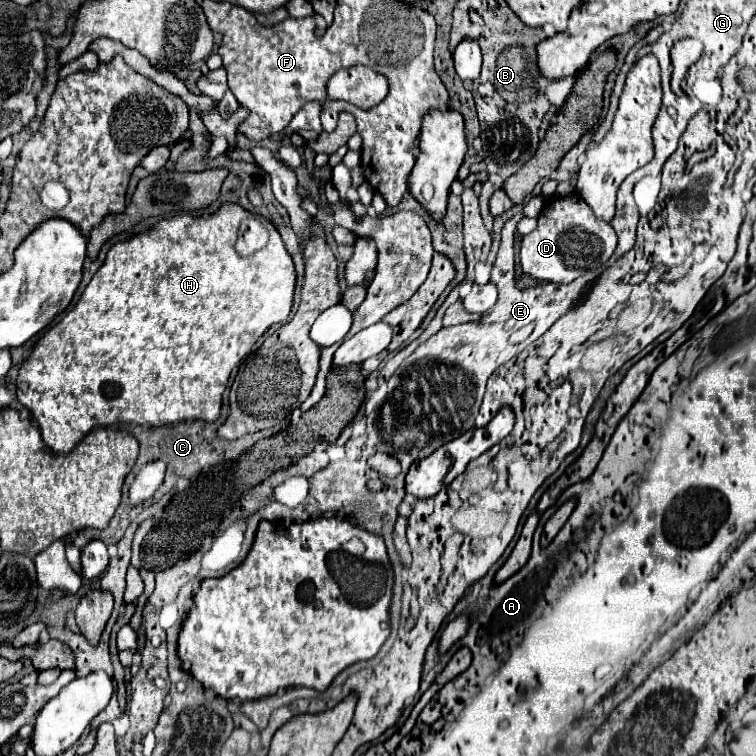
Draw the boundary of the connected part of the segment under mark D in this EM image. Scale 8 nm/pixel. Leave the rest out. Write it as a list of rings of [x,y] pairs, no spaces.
[[[580,195],[556,197],[548,201],[538,217],[538,227],[522,239],[520,263],[526,275],[552,283],[570,283],[586,271],[604,265],[616,249],[616,233],[610,223],[592,215],[592,209]]]

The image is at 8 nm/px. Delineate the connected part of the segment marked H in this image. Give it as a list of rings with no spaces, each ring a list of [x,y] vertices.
[[[228,203],[228,205],[222,205],[220,211],[210,215],[208,219],[192,217],[192,215],[176,215],[176,217],[170,217],[170,219],[162,219],[150,229],[150,233],[136,235],[128,241],[122,241],[110,247],[104,265],[96,271],[96,275],[92,277],[92,281],[84,289],[80,301],[56,325],[52,325],[40,337],[40,341],[34,345],[30,357],[22,363],[22,367],[18,371],[18,381],[16,381],[18,401],[26,409],[30,409],[32,417],[40,425],[44,443],[54,453],[68,453],[92,429],[112,425],[112,423],[118,423],[118,421],[124,421],[124,423],[134,421],[138,425],[144,425],[144,423],[148,423],[148,425],[168,425],[168,423],[178,423],[178,421],[186,421],[186,419],[216,421],[220,417],[222,393],[226,389],[226,383],[228,383],[228,377],[230,377],[232,369],[252,351],[254,343],[264,335],[266,329],[270,329],[276,323],[286,323],[288,313],[292,309],[292,295],[294,295],[294,285],[296,285],[296,271],[294,271],[292,257],[288,255],[280,233],[276,231],[276,227],[268,219],[264,219],[264,217],[260,219],[264,223],[264,227],[270,231],[270,241],[262,251],[256,251],[250,257],[240,257],[234,251],[238,225],[240,225],[242,219],[246,219],[250,215],[252,213],[248,213],[240,205]]]

